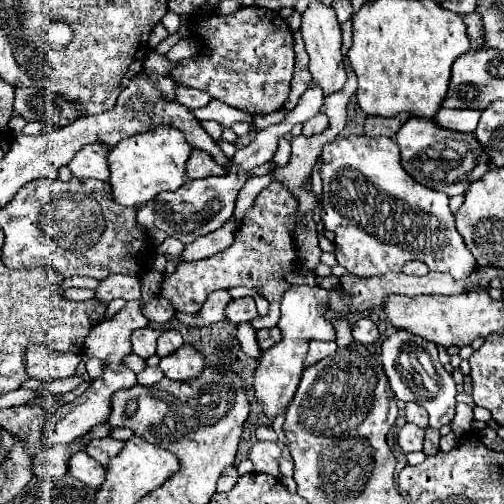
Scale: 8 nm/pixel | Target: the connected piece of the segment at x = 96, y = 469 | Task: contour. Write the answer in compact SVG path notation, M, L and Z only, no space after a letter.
M78 451L74 457L71 457L68 469L76 479L98 489L104 479L106 479L106 471L100 463L96 463L86 451Z

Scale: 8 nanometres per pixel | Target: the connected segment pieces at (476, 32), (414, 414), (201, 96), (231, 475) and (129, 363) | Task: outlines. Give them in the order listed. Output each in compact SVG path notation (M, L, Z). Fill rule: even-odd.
M468 13L468 15L464 15L464 23L468 27L472 49L482 49L482 21L480 21L480 17L476 13Z
M406 403L404 411L406 411L406 419L410 423L416 423L418 427L426 427L428 425L428 413L418 403Z
M176 83L176 101L186 105L188 109L198 109L198 107L206 107L206 103L210 101L210 95L204 91L198 91L194 87L180 87L180 83Z
M232 465L232 467L226 467L226 471L220 475L220 479L218 479L218 491L222 493L222 491L230 491L234 485L236 485L236 481L238 481L238 471L236 471L236 467Z
M128 353L124 359L122 359L122 363L128 367L128 369L132 369L134 373L140 373L144 367L146 367L146 363L144 363L144 359L140 359L140 357L136 357L134 353Z

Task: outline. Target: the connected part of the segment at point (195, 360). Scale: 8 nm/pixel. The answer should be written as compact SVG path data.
M186 343L176 353L160 359L158 367L164 371L168 379L174 379L174 381L196 379L204 371L204 355Z

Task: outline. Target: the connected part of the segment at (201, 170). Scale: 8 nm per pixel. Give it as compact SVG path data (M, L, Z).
M194 149L190 159L188 159L188 169L186 169L188 177L190 179L204 179L204 177L212 177L212 175L226 175L226 167L216 163L212 159L212 155L200 151L200 149Z

